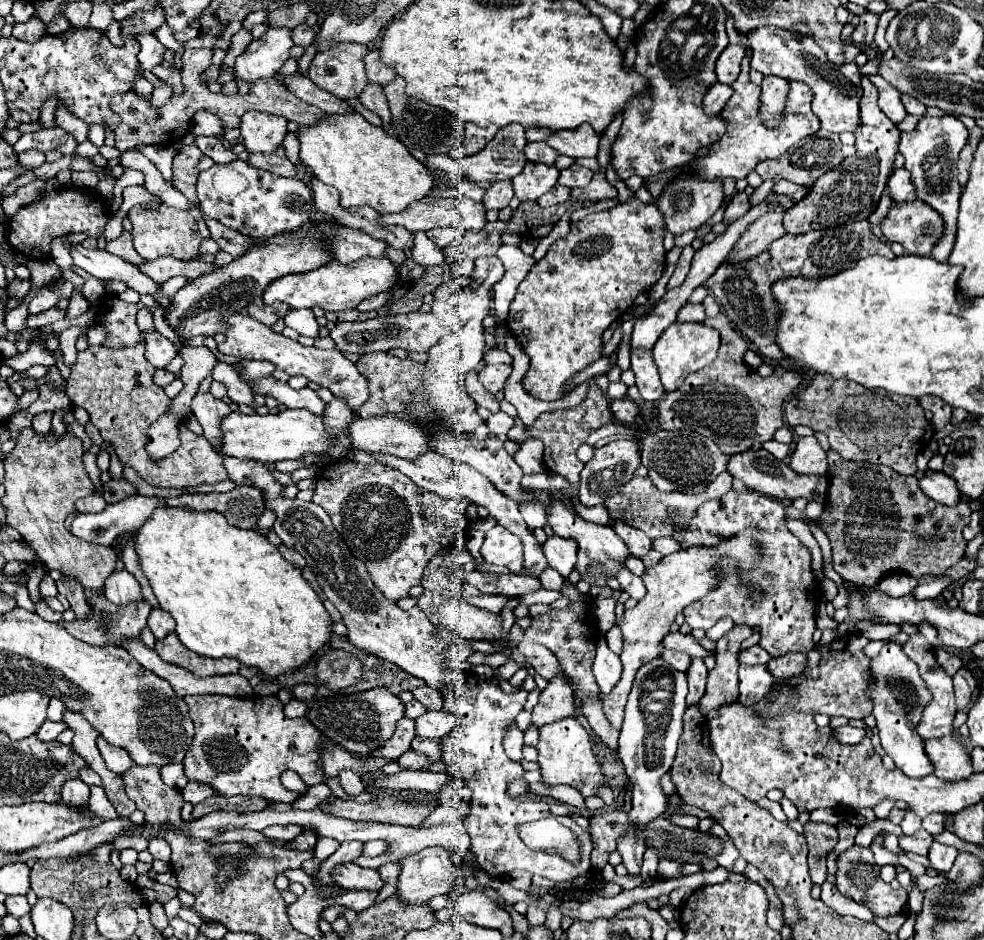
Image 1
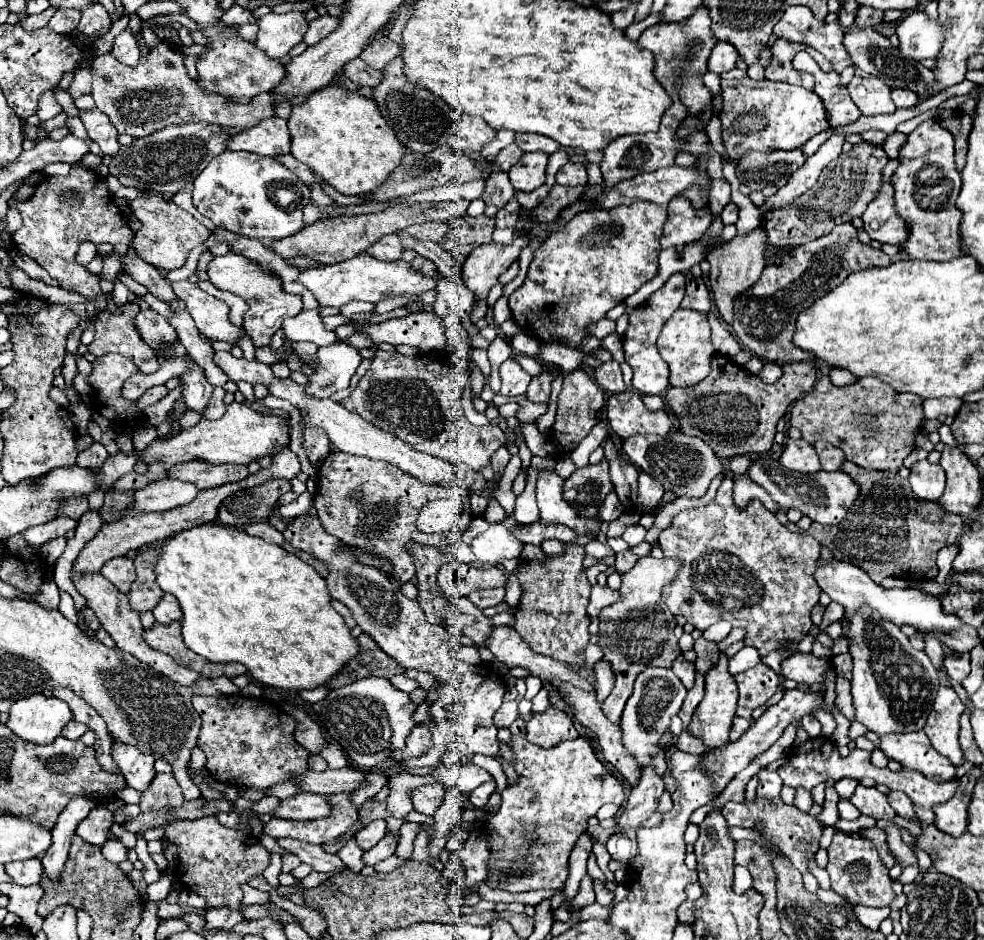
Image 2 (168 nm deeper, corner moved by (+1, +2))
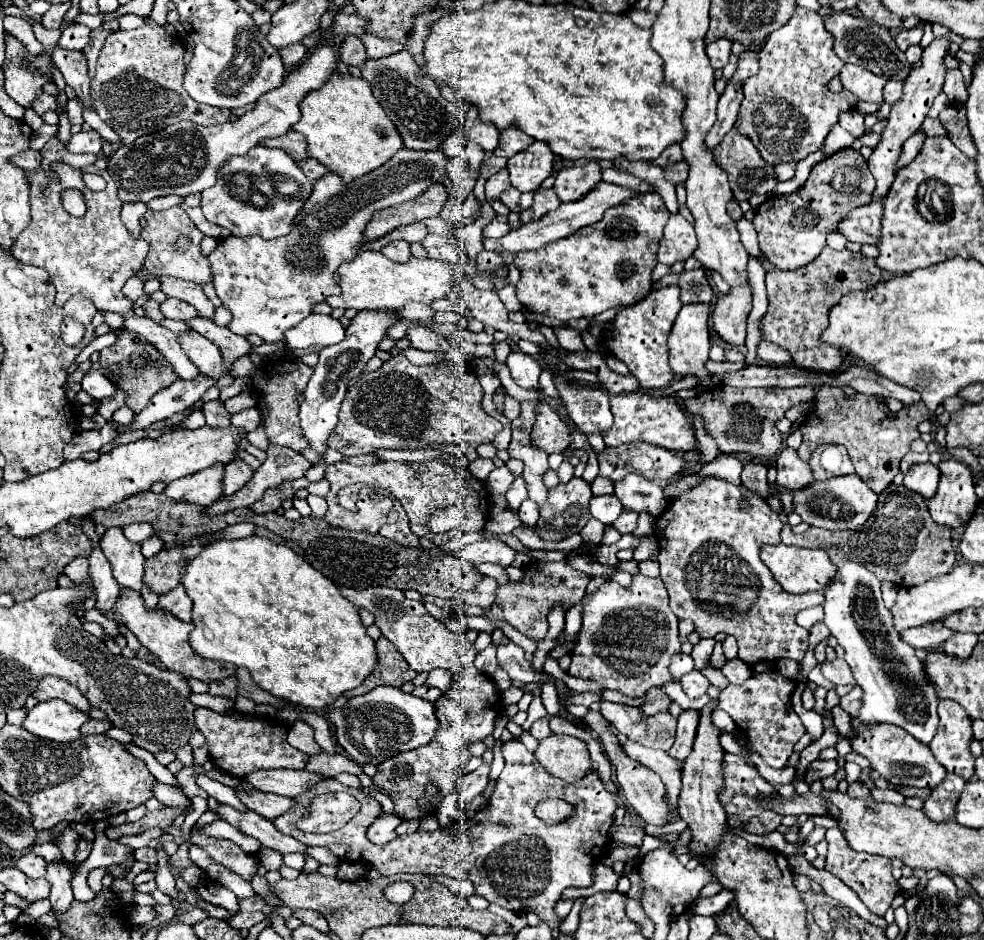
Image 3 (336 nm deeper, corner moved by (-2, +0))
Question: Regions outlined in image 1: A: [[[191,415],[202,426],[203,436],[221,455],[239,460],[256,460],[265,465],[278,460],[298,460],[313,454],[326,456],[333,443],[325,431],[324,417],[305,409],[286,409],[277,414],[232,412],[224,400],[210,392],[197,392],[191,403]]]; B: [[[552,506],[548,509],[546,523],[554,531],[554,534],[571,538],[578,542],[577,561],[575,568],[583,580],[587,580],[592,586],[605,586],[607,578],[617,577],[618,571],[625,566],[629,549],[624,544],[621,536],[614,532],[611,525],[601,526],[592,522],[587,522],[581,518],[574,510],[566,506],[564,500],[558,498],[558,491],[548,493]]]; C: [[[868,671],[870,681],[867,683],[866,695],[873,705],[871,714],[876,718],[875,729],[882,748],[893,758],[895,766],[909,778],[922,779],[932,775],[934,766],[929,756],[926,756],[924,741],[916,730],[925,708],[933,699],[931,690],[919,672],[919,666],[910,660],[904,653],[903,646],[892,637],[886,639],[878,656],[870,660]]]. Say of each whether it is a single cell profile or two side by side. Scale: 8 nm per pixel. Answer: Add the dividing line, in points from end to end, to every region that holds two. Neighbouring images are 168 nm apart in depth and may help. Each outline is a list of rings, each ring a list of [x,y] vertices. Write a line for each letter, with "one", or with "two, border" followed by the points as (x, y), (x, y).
A: two, border (231, 412), (220, 421), (222, 434), (218, 442), (218, 449)
B: one
C: one

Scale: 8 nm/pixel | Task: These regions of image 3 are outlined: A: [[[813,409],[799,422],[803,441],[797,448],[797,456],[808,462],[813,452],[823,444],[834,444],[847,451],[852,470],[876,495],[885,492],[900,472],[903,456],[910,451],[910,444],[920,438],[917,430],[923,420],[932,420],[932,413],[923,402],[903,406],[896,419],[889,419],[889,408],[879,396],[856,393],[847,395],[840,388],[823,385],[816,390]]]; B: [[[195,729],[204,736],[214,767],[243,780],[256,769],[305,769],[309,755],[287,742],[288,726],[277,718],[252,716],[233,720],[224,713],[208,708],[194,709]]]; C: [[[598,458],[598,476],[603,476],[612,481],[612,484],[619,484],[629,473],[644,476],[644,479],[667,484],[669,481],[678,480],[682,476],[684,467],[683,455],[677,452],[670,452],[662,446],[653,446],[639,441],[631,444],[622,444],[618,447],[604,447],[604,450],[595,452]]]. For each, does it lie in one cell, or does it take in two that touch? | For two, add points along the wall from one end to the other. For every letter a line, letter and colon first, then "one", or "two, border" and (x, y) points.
A: one
B: one
C: one

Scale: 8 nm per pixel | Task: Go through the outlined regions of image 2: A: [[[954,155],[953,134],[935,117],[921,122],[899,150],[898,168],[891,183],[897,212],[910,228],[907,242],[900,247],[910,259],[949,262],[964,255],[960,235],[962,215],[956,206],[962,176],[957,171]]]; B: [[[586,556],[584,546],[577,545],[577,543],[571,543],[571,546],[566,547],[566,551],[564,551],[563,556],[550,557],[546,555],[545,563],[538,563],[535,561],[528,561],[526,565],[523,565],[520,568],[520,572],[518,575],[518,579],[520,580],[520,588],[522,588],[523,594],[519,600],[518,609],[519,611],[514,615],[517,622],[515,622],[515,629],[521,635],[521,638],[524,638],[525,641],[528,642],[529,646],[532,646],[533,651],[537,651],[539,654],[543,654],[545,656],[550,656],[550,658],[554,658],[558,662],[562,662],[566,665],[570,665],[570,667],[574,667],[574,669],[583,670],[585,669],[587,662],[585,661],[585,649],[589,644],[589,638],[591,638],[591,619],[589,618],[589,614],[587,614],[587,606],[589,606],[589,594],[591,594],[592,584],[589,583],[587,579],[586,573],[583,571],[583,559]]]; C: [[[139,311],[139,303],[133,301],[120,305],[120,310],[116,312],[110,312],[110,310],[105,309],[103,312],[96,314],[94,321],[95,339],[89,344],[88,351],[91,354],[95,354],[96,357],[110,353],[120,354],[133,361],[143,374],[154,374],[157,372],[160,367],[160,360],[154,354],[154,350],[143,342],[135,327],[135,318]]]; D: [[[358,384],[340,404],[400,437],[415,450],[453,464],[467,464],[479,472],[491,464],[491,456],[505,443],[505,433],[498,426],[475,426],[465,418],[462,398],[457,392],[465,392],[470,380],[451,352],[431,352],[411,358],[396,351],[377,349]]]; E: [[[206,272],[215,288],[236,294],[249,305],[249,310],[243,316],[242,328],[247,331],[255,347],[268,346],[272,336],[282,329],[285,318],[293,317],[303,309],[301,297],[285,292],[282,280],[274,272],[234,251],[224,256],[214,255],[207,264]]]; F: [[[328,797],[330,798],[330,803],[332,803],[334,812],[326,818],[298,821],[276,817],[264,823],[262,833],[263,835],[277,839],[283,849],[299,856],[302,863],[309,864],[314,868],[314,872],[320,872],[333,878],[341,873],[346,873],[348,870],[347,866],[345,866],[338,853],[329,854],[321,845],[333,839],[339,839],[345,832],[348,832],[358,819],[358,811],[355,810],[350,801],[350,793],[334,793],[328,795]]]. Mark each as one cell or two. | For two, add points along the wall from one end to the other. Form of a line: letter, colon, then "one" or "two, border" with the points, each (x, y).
A: one
B: one
C: one
D: one
E: one
F: two, border (277, 839), (280, 837), (291, 837), (320, 845)

